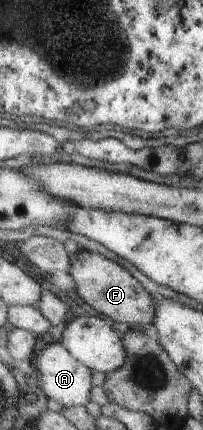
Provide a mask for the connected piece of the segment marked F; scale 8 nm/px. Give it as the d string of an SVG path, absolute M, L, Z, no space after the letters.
M78 249L68 256L68 262L70 262L70 268L67 273L75 284L74 292L96 312L108 316L116 323L124 322L133 328L152 322L156 312L154 299L124 268L101 254L84 249Z

